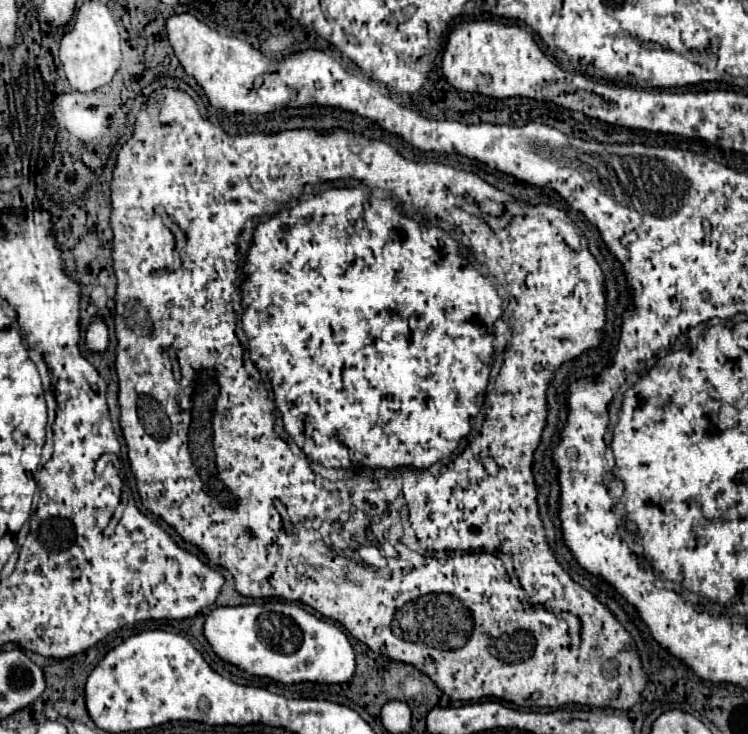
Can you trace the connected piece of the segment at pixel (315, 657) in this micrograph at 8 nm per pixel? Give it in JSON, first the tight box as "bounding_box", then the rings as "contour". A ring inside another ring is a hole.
{"bounding_box":[204,601,356,683],"contour":[[[266,601],[238,607],[216,607],[204,623],[204,635],[214,653],[240,669],[270,677],[280,683],[318,681],[318,683],[344,683],[352,679],[356,661],[354,649],[334,623],[316,619],[300,605]]]}

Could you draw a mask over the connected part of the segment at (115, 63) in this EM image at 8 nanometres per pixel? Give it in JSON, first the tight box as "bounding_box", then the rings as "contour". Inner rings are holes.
{"bounding_box":[60,11,120,91],"contour":[[[76,11],[74,27],[60,41],[60,65],[70,81],[70,85],[78,91],[94,91],[112,81],[120,67],[120,35],[116,21],[110,11]]]}

